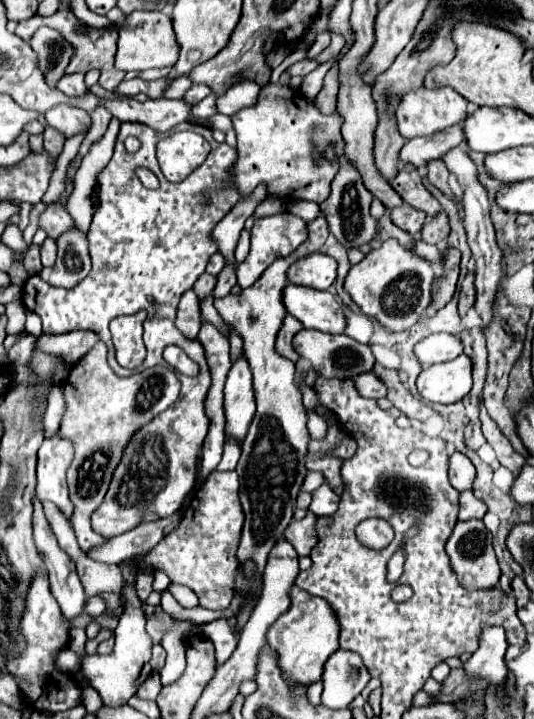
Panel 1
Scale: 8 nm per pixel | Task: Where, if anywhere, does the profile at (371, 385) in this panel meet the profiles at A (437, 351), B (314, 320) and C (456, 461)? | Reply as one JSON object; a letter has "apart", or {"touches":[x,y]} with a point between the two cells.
{"A":"apart","B":"apart","C":"apart"}

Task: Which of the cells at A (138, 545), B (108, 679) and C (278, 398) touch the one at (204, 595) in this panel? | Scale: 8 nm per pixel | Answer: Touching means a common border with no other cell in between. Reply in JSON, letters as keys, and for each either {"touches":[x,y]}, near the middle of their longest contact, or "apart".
{"A":{"touches":[148,550]},"B":{"touches":[134,569]},"C":{"touches":[241,530]}}

